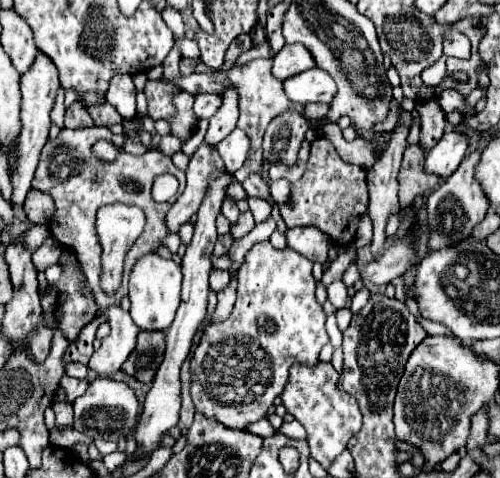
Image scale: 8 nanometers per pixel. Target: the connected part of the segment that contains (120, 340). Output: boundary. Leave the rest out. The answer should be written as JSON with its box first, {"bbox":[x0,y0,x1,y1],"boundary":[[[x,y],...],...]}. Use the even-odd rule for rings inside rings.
{"bbox":[88,306,140,376],"boundary":[[[108,306],[106,310],[98,310],[96,316],[106,316],[108,324],[112,324],[112,330],[102,340],[100,350],[92,354],[88,366],[100,376],[108,376],[120,370],[130,352],[136,348],[140,328],[132,322],[130,312],[124,312],[120,306]]]}

